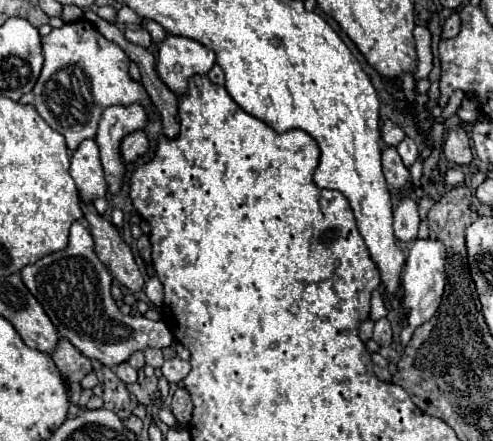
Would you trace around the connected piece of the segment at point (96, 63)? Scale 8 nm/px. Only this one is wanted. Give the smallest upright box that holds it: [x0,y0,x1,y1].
[21,19,149,151]

